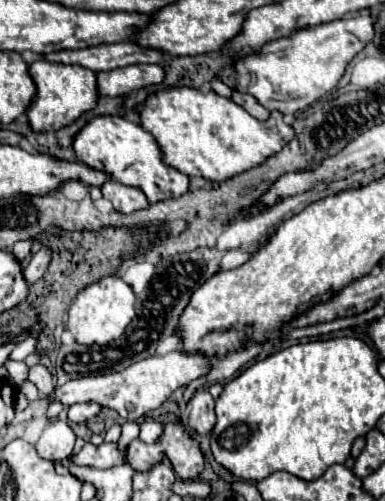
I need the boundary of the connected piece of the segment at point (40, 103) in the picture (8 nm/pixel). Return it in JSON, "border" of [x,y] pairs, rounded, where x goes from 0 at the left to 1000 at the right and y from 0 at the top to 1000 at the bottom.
{"border":[[[99,118],[83,130],[73,130],[73,146],[94,170],[94,190],[68,218],[73,250],[83,253],[83,261],[94,265],[151,261],[192,246],[223,222],[249,214],[255,178],[249,178],[244,142],[208,134],[208,130],[161,130],[161,126],[130,126],[130,122]]]}

